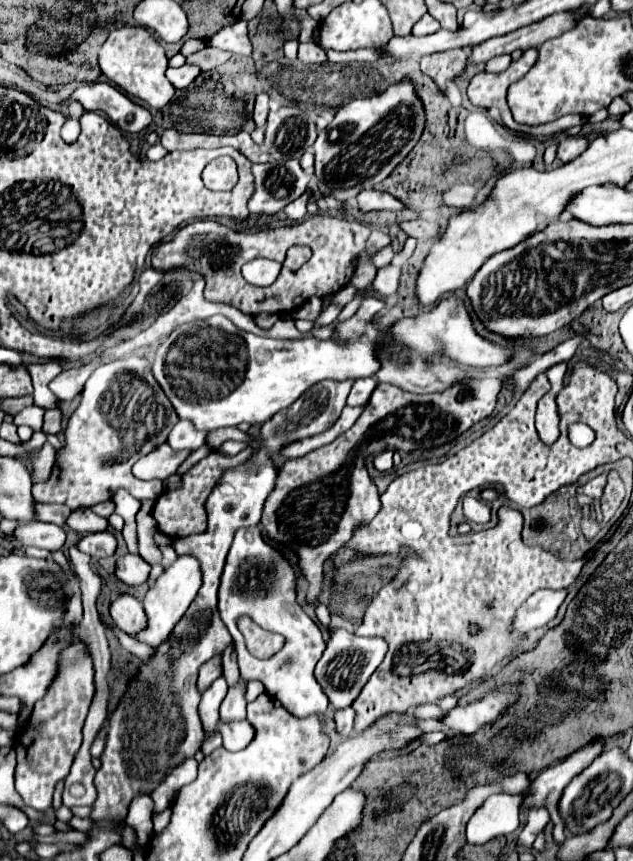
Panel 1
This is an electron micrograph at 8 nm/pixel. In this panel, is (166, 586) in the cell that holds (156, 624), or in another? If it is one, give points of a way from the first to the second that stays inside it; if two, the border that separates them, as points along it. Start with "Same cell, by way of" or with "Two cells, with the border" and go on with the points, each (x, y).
Same cell, by way of (169, 605)

